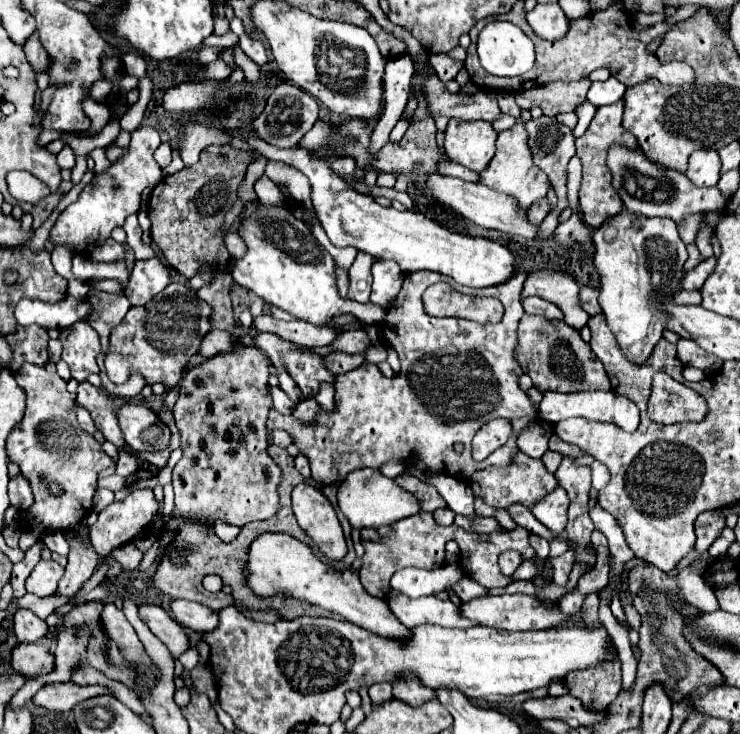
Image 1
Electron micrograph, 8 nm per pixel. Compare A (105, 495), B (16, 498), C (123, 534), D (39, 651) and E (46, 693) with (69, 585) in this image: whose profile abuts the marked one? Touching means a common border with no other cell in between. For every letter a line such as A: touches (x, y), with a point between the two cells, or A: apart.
A: apart
B: apart
C: touches (95, 550)
D: apart
E: apart

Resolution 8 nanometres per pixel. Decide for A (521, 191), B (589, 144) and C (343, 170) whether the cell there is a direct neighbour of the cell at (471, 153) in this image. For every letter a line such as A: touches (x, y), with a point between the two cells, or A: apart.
A: touches (492, 157)
B: apart
C: apart

